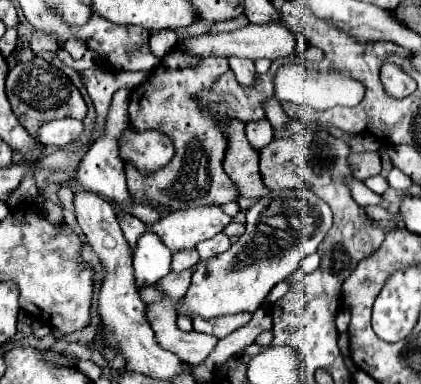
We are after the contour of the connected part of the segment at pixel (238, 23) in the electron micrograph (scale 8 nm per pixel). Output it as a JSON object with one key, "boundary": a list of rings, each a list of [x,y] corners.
{"boundary":[[[239,16],[239,20],[231,20],[227,24],[213,24],[213,30],[211,32],[231,32],[235,28],[243,28],[247,24],[247,18],[245,16]]]}

